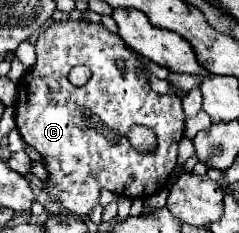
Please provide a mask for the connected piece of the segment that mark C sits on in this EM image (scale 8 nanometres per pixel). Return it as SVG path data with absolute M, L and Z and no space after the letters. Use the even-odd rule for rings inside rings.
M74 19L52 23L38 37L36 55L38 61L30 71L34 85L20 87L20 95L16 101L16 127L22 133L22 139L44 159L44 169L48 171L48 181L44 181L44 189L52 197L52 201L60 203L70 213L84 217L98 203L102 189L130 199L146 199L160 191L168 183L176 167L178 143L184 137L186 115L182 111L180 97L154 93L146 81L148 71L136 59L138 53L132 51L120 35L110 33L104 25ZM118 59L124 59L124 71L116 65ZM76 65L86 65L92 71L92 79L84 87L74 87L68 81L68 73ZM130 125L144 125L152 129L158 137L158 149L154 153L134 151L126 137Z

